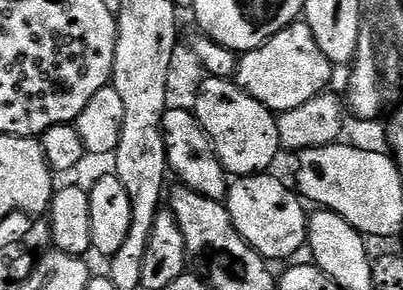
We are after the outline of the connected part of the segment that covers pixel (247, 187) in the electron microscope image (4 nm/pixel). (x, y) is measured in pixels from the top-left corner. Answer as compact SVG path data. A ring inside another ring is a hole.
M273 175L236 178L229 186L227 208L233 226L258 255L270 263L288 262L293 259L288 257L306 248L309 217L302 198L290 186L289 190L279 178L269 176Z

